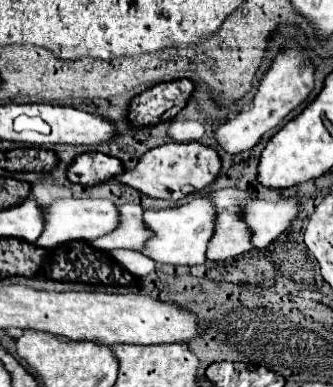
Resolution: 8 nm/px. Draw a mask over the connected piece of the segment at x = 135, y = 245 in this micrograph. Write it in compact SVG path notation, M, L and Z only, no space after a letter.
M124 203L118 209L120 209L120 225L116 227L116 231L112 235L104 235L90 243L102 251L112 251L122 247L140 251L140 247L144 247L144 243L148 241L148 235L152 235L152 231L144 227L142 219L144 209L134 203Z

